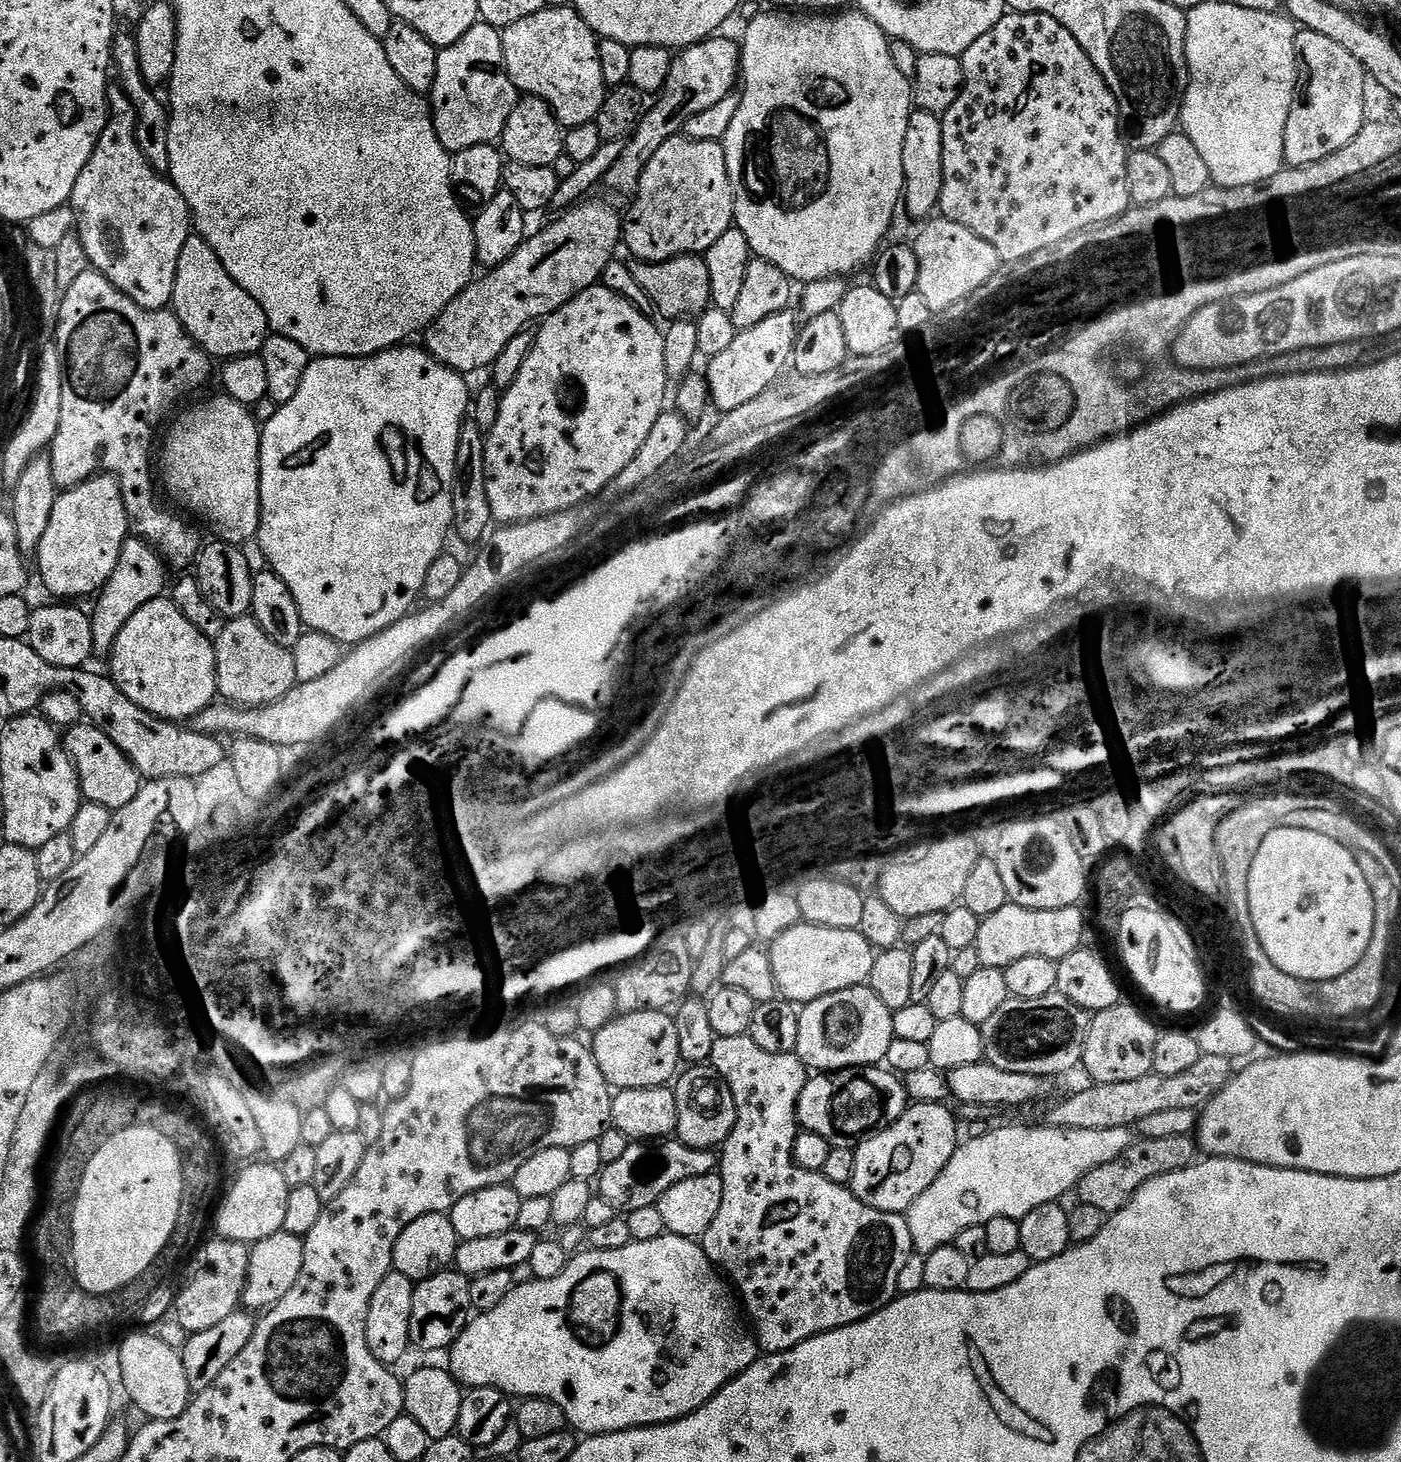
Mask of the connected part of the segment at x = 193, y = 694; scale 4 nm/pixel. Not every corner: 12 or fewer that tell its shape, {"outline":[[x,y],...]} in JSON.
{"outline":[[171,598],[118,634],[111,679],[152,716],[217,699],[216,649]]}

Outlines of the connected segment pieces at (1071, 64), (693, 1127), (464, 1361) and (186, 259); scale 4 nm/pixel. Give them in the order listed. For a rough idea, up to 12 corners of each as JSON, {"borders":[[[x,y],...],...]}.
{"borders":[[[1009,11],[942,116],[938,212],[1021,262],[1132,199],[1078,38]],[[715,1068],[674,1084],[675,1139],[719,1149],[734,1130],[734,1094]],[[696,1240],[584,1251],[469,1319],[465,1389],[585,1437],[761,1355]],[[199,234],[178,258],[171,307],[209,357],[259,353],[270,335]]]}

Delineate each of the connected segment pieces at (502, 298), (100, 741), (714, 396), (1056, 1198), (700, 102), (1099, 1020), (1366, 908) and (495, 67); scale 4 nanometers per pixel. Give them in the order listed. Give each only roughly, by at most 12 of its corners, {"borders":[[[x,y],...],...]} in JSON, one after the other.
{"borders":[[[561,211],[460,300],[423,347],[461,374],[491,369],[527,324],[601,283],[622,216]],[[95,724],[63,733],[87,803],[115,810],[142,778]],[[797,313],[739,329],[707,361],[717,413],[738,410],[785,375]],[[996,1128],[908,1207],[917,1253],[1063,1201],[1132,1128]],[[740,44],[683,49],[603,183],[635,193],[658,146],[733,95]],[[1127,1002],[1088,1021],[1083,1071],[1134,1082],[1154,1066],[1158,1028]],[[1276,826],[1252,859],[1261,946],[1333,980],[1374,932],[1352,849]],[[501,29],[436,53],[430,107],[450,154],[496,144],[518,93]]]}

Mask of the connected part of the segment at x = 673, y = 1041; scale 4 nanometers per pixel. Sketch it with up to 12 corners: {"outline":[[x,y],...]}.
{"outline":[[620,1014],[592,1053],[616,1090],[665,1087],[682,1064],[673,1017]]}

